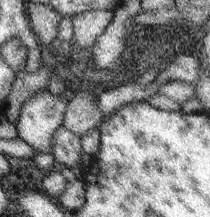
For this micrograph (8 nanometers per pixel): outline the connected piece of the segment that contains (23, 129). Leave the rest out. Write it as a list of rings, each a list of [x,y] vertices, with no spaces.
[[[42,90],[28,97],[20,109],[17,122],[18,137],[36,152],[50,154],[52,138],[64,123],[66,103],[60,95]]]

